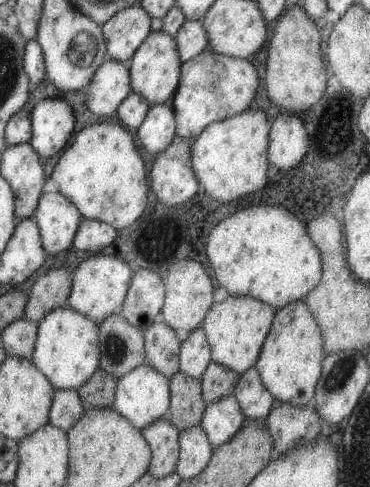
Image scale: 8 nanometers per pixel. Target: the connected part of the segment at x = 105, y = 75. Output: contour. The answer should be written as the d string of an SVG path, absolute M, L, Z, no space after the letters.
M106 58L88 83L86 106L96 116L112 116L132 91L129 70L121 62Z

